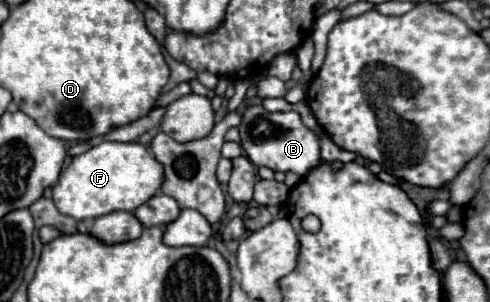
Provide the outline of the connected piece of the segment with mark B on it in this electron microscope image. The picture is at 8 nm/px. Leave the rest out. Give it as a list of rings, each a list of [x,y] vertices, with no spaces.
[[[251,105],[243,113],[243,121],[239,125],[241,147],[245,149],[249,161],[257,167],[269,167],[273,171],[293,171],[301,177],[307,175],[309,169],[315,169],[321,161],[319,157],[319,139],[313,131],[309,131],[297,111],[277,111],[271,113],[261,105]]]

